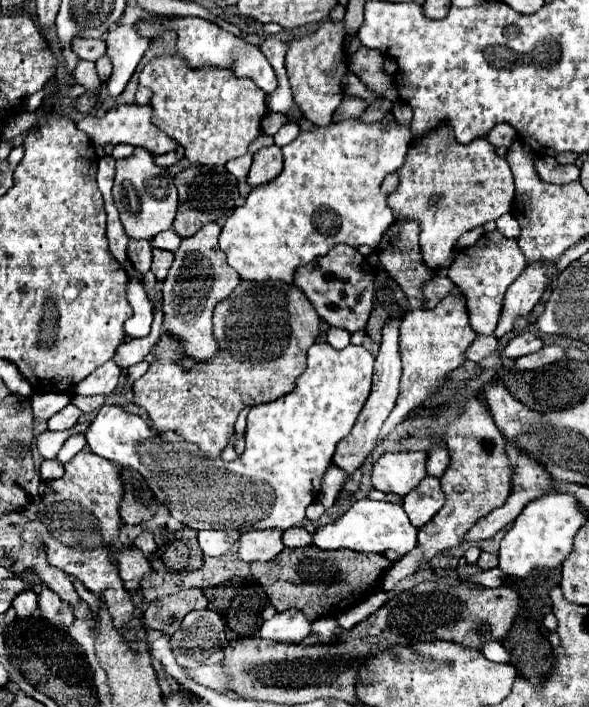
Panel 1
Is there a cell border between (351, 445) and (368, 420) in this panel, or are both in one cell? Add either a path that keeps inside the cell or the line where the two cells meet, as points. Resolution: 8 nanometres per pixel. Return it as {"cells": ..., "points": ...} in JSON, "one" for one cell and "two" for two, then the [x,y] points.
{"cells":"one","points":[[363,432]]}

